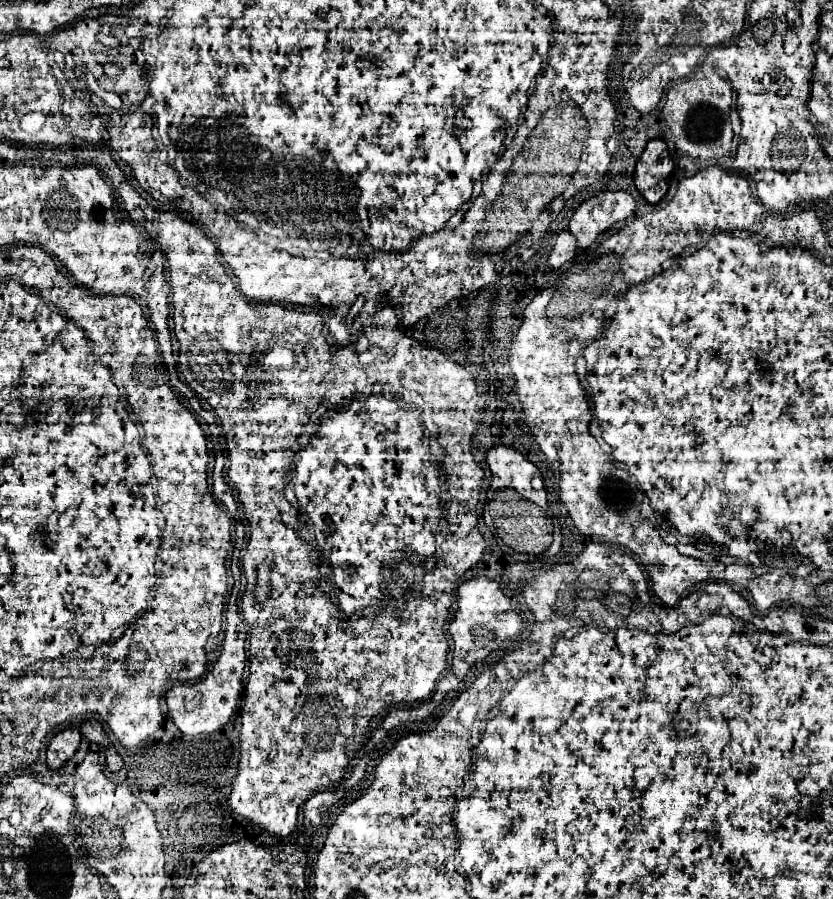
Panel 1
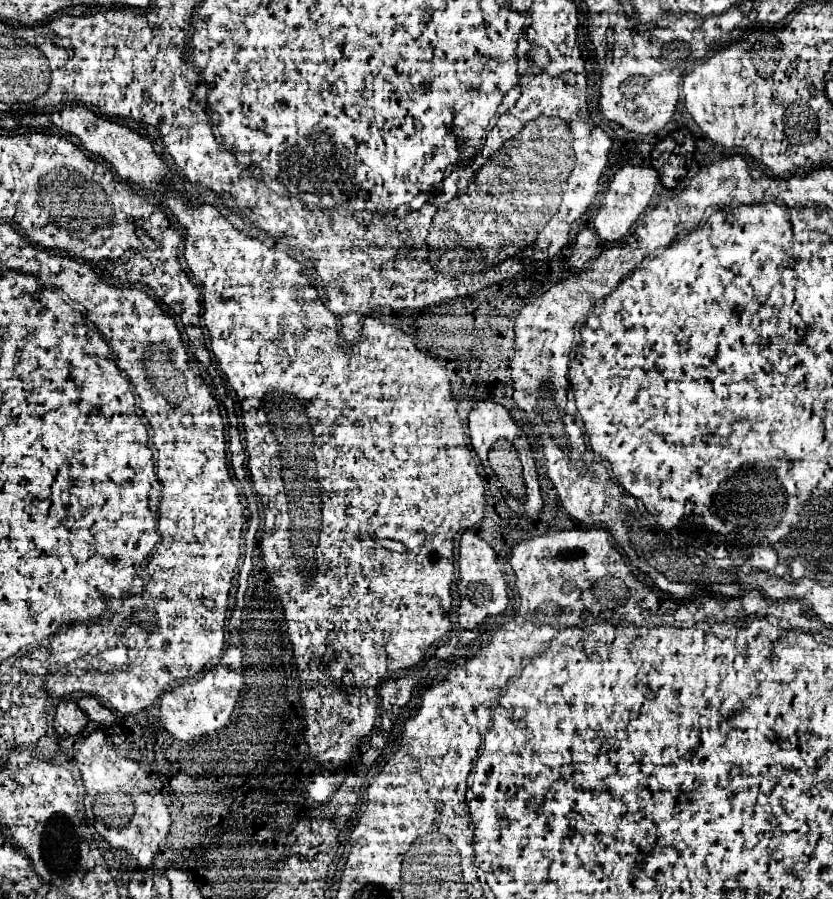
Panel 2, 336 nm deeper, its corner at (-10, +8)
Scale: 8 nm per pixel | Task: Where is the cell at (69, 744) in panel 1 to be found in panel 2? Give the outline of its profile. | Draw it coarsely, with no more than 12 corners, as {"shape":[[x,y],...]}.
{"shape":[[74,701],[58,705],[54,729],[60,737],[78,735],[88,717]]}

